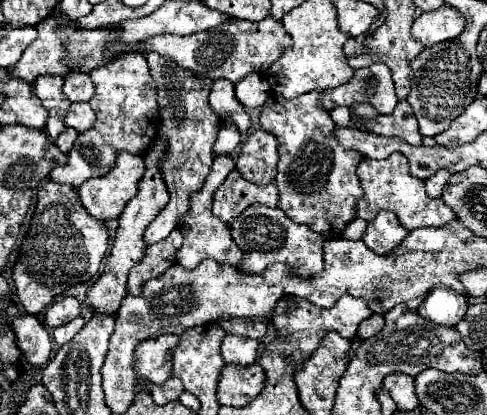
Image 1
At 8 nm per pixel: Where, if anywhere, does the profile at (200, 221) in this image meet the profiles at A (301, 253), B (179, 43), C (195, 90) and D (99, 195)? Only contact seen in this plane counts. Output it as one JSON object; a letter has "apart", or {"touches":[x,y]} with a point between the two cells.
{"A":{"touches":[236,244]},"B":"apart","C":{"touches":[195,191]},"D":"apart"}

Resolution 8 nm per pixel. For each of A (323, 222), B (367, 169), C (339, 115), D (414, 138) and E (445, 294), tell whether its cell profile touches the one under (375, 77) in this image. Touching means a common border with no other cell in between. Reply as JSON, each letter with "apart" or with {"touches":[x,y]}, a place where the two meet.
{"A":{"touches":[320,106]},"B":"apart","C":{"touches":[340,106]},"D":{"touches":[391,111]},"E":"apart"}

